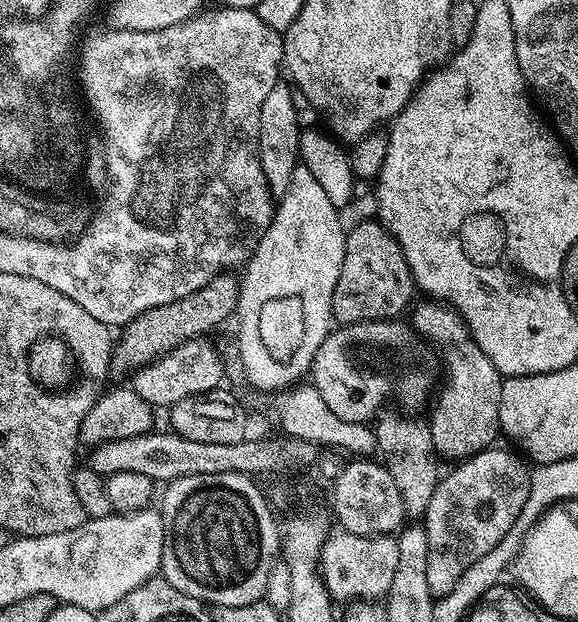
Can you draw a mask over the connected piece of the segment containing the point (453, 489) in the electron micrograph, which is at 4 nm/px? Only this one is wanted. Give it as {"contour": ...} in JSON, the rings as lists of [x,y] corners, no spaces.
{"contour":[[[492,445],[486,451],[479,451],[452,466],[455,468],[440,478],[433,498],[429,500],[427,514],[422,516],[421,525],[427,530],[429,537],[429,589],[436,597],[449,594],[453,585],[461,581],[461,573],[465,573],[469,565],[477,565],[477,561],[481,561],[481,557],[485,557],[485,553],[489,553],[497,545],[497,541],[501,541],[501,537],[505,537],[505,533],[513,529],[513,521],[517,521],[517,517],[521,517],[521,509],[525,509],[531,471],[514,450],[506,451],[499,446]]]}

